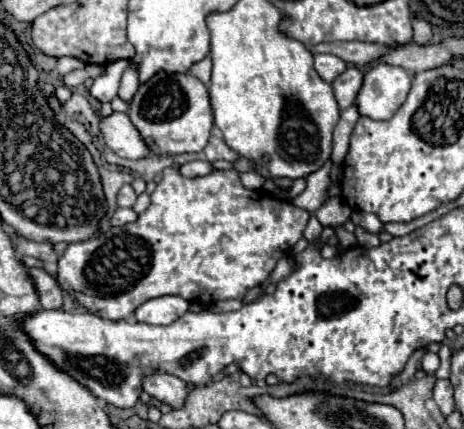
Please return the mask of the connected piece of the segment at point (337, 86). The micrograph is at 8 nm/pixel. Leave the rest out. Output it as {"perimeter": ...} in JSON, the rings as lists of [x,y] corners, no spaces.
{"perimeter":[[[349,66],[343,74],[339,74],[333,80],[331,86],[335,90],[335,98],[337,98],[337,104],[341,110],[347,110],[355,102],[355,96],[361,88],[361,82],[363,82],[363,72],[355,66]]]}

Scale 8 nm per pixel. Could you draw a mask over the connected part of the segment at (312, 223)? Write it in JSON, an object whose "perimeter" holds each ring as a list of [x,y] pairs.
{"perimeter":[[[311,216],[311,218],[309,218],[309,224],[307,224],[305,232],[303,232],[303,236],[305,236],[309,242],[315,242],[315,240],[319,238],[321,230],[323,230],[323,226],[319,224],[319,220],[317,220],[315,216]]]}

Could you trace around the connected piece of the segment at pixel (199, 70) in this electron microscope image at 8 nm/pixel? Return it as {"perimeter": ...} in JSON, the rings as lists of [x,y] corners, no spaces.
{"perimeter":[[[207,56],[205,60],[193,64],[193,68],[191,68],[189,72],[191,72],[195,78],[199,78],[205,86],[209,86],[209,82],[211,82],[211,58]]]}

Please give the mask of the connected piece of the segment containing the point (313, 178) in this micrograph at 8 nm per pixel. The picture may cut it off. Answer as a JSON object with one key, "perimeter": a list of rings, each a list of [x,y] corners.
{"perimeter":[[[331,160],[327,164],[323,164],[317,172],[309,174],[307,176],[307,188],[303,190],[303,194],[299,194],[293,200],[293,204],[311,212],[311,214],[315,210],[319,210],[329,200],[329,188],[331,188],[329,170],[331,170]]]}

